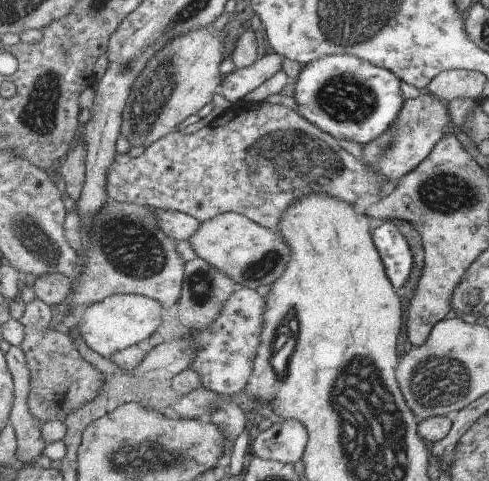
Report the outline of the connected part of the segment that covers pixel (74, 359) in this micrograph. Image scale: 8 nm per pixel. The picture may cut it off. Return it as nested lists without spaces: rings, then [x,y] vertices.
[[[34,298],[32,302],[28,302],[25,304],[25,316],[19,320],[20,322],[23,322],[26,326],[27,336],[26,341],[23,342],[23,346],[20,346],[21,350],[25,354],[27,366],[29,369],[29,387],[30,391],[28,394],[28,406],[29,411],[33,416],[35,416],[37,419],[41,419],[46,422],[51,422],[51,420],[63,420],[69,412],[73,412],[75,408],[81,406],[81,404],[85,404],[85,402],[91,402],[91,400],[95,400],[99,394],[101,394],[101,384],[103,384],[103,376],[106,378],[105,374],[102,374],[91,362],[88,362],[85,360],[85,358],[81,355],[81,352],[75,347],[75,343],[73,343],[73,340],[71,339],[71,336],[69,336],[68,329],[65,329],[64,327],[55,326],[53,327],[53,320],[55,320],[55,312],[53,312],[53,308],[51,308],[50,304],[47,304],[47,302],[43,302],[43,300],[40,300],[39,298]]]

